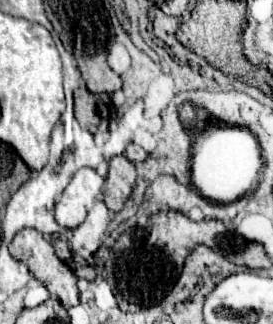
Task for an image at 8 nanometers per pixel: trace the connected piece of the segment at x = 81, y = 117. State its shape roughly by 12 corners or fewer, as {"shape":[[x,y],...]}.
{"shape":[[85,87],[75,91],[75,119],[95,133],[101,123],[97,97]]}

